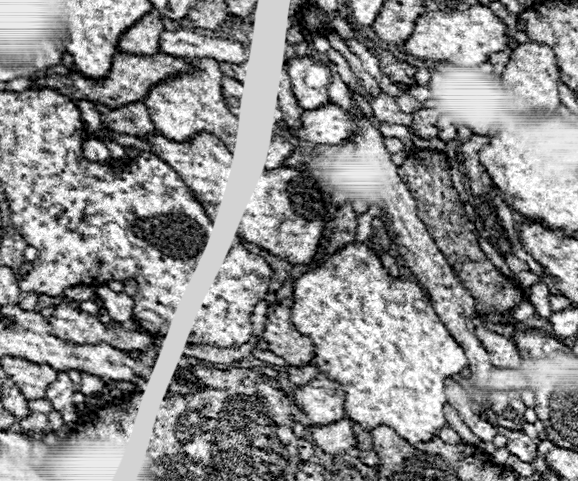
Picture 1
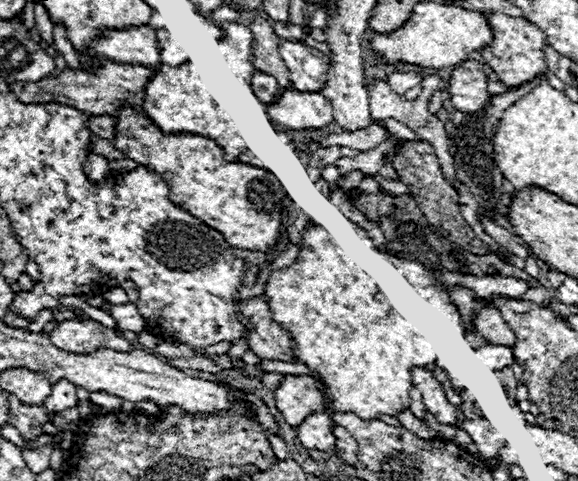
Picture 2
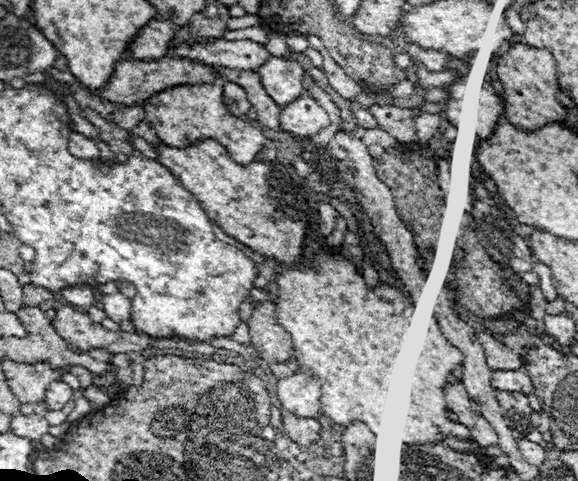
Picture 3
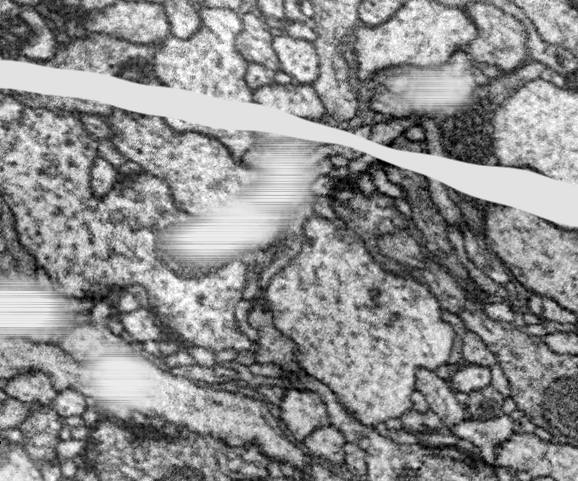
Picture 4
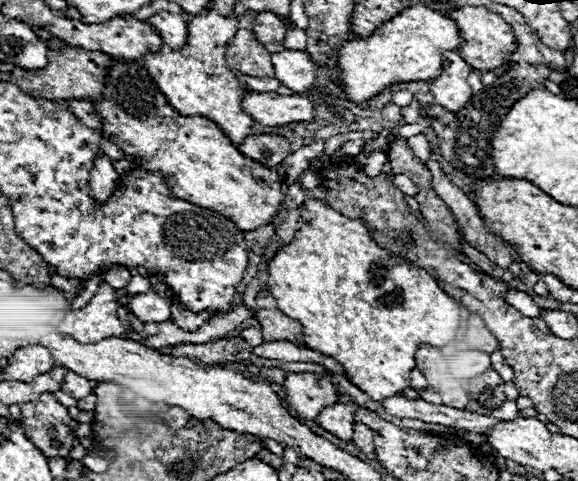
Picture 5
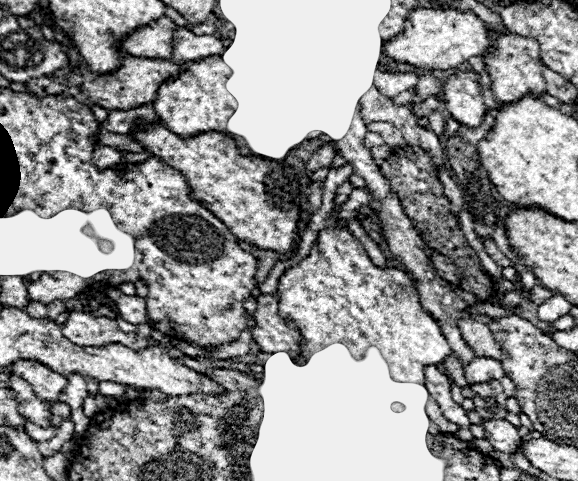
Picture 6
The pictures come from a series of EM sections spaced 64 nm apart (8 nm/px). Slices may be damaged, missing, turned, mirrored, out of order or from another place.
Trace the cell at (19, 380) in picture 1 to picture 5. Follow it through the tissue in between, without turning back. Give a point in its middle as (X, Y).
(27, 363)

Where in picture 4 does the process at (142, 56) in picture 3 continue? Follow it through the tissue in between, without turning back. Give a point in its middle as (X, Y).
(140, 22)

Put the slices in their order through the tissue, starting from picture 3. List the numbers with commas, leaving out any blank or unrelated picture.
3, 1, 6, 2, 4, 5

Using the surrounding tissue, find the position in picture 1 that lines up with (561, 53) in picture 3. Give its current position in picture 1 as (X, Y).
(571, 56)

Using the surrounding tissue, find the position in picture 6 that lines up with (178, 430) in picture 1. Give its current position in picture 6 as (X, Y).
(171, 428)

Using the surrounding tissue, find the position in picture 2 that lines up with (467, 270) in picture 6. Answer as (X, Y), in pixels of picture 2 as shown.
(481, 260)

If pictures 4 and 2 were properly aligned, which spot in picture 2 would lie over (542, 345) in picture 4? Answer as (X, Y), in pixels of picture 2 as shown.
(561, 320)

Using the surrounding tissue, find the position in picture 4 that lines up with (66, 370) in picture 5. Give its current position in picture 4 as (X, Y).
(63, 387)

